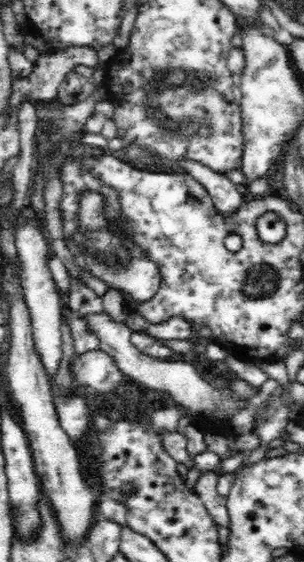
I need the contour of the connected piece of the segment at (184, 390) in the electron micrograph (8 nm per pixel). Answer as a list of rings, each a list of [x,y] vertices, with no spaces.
[[[106,312],[88,313],[88,315],[82,315],[81,317],[86,318],[88,328],[98,336],[99,347],[116,360],[118,368],[122,370],[124,375],[139,382],[143,388],[149,388],[157,392],[168,392],[176,403],[188,408],[192,416],[204,416],[206,418],[210,418],[211,415],[212,418],[215,416],[234,416],[247,407],[249,401],[246,399],[238,399],[237,401],[233,397],[233,390],[229,387],[215,389],[210,383],[207,383],[193,362],[189,363],[181,360],[170,362],[168,359],[160,361],[158,358],[140,352],[130,342],[130,334],[133,331],[125,322],[115,322]]]

